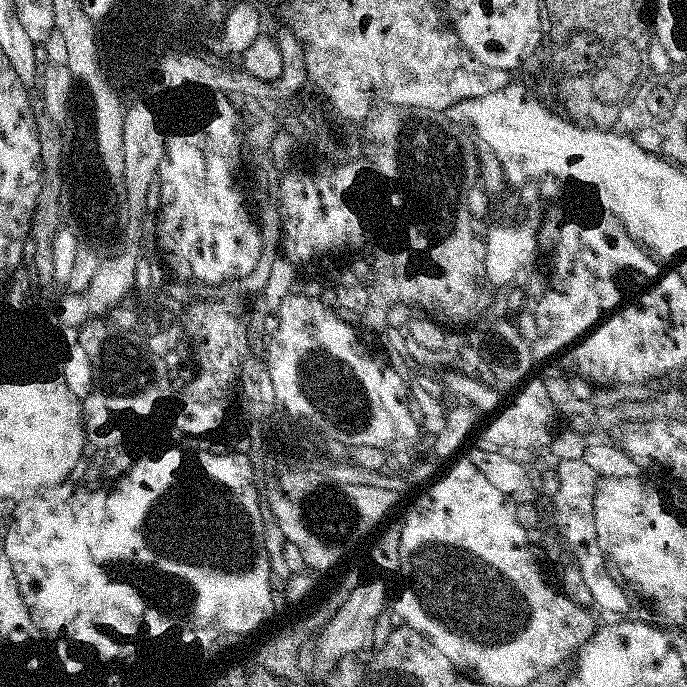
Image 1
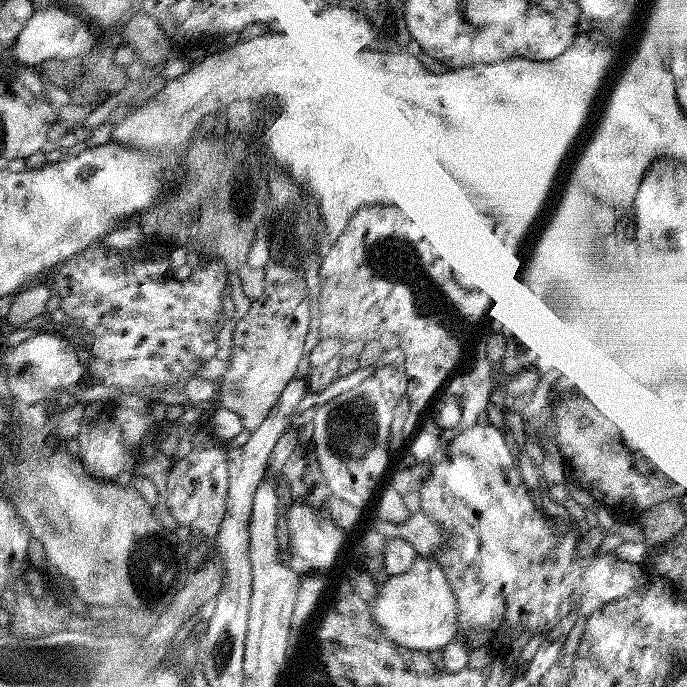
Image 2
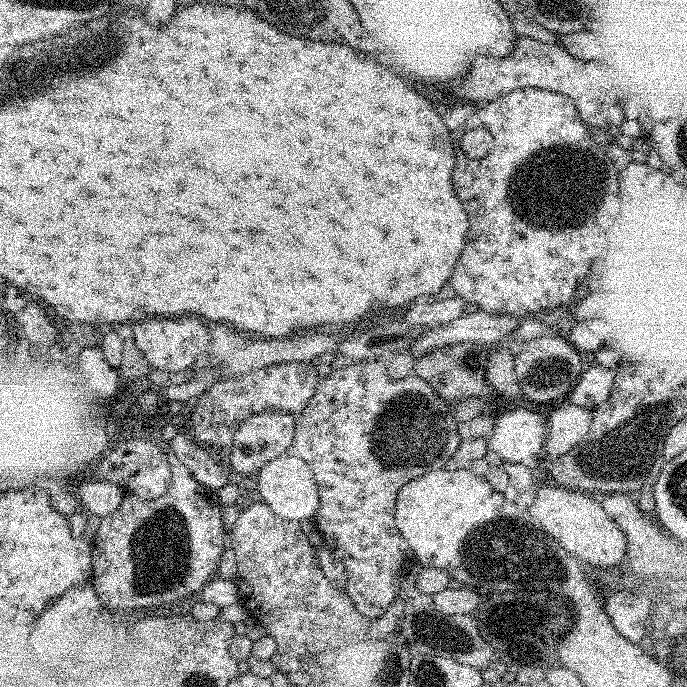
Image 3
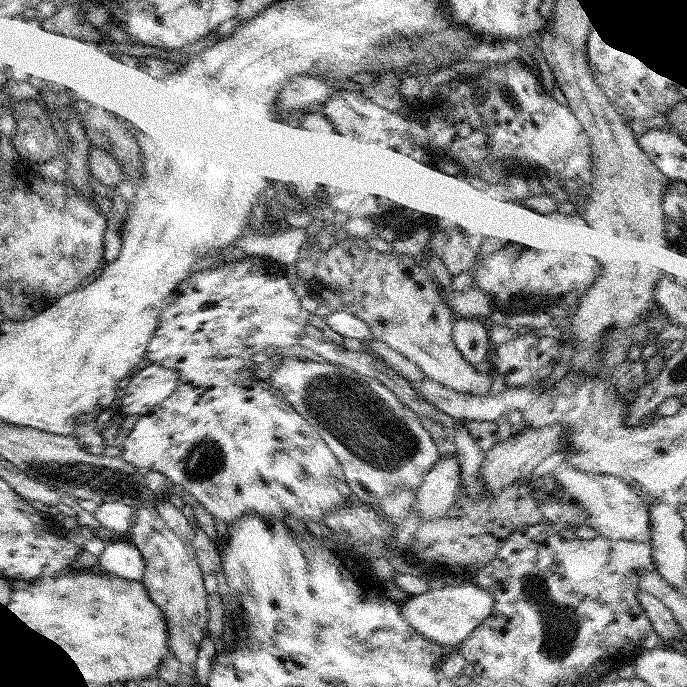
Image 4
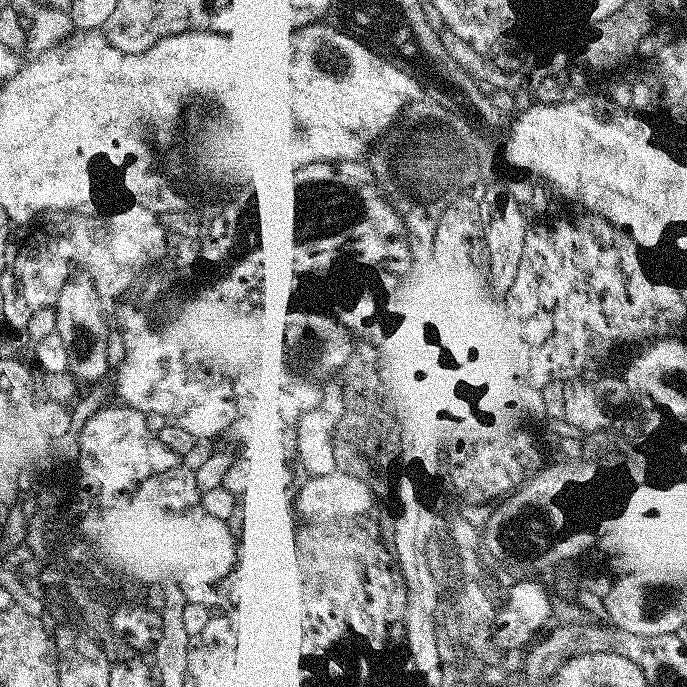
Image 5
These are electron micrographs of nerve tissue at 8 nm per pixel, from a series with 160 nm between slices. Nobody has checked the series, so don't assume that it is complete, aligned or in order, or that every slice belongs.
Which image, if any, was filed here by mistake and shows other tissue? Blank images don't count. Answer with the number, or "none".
3

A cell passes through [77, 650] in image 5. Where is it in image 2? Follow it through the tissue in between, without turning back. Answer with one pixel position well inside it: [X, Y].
[554, 681]

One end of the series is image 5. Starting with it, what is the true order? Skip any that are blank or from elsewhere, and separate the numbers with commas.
5, 2, 4, 1

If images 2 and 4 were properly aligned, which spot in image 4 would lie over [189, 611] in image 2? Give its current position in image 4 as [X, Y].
[596, 427]

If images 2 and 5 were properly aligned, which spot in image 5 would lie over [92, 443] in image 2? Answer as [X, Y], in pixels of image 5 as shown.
[595, 417]

